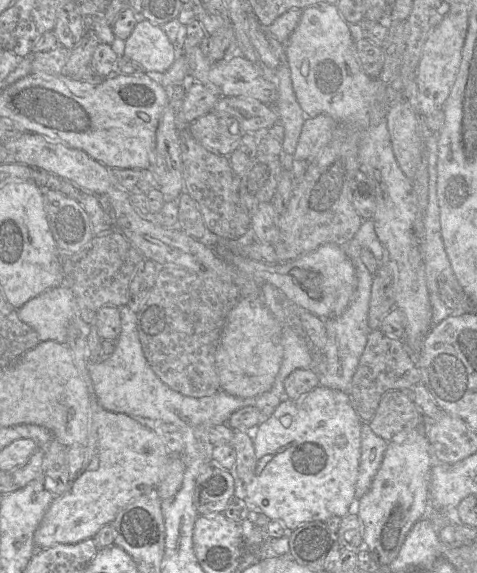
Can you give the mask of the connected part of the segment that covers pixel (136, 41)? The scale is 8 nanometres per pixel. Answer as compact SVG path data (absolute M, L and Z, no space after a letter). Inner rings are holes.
M139 18L131 35L118 47L119 53L132 62L140 65L145 73L165 73L175 61L174 47L162 28Z

